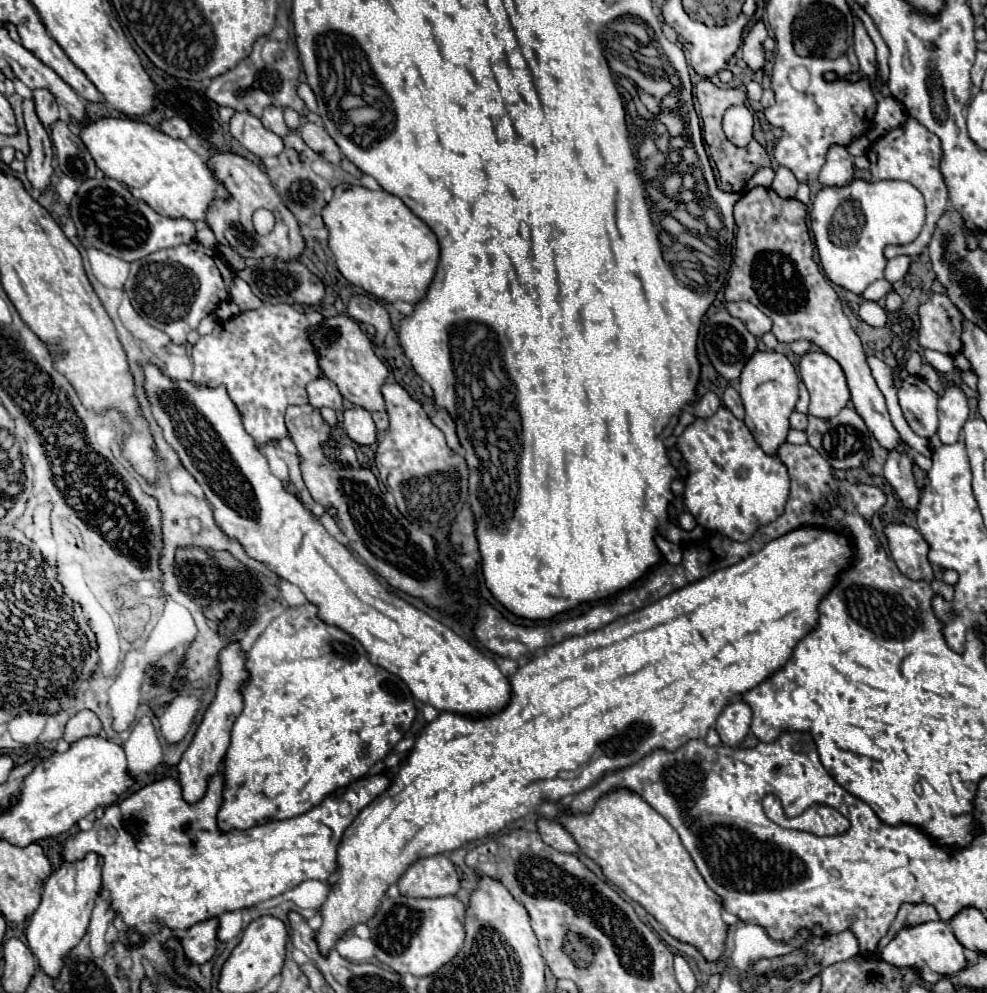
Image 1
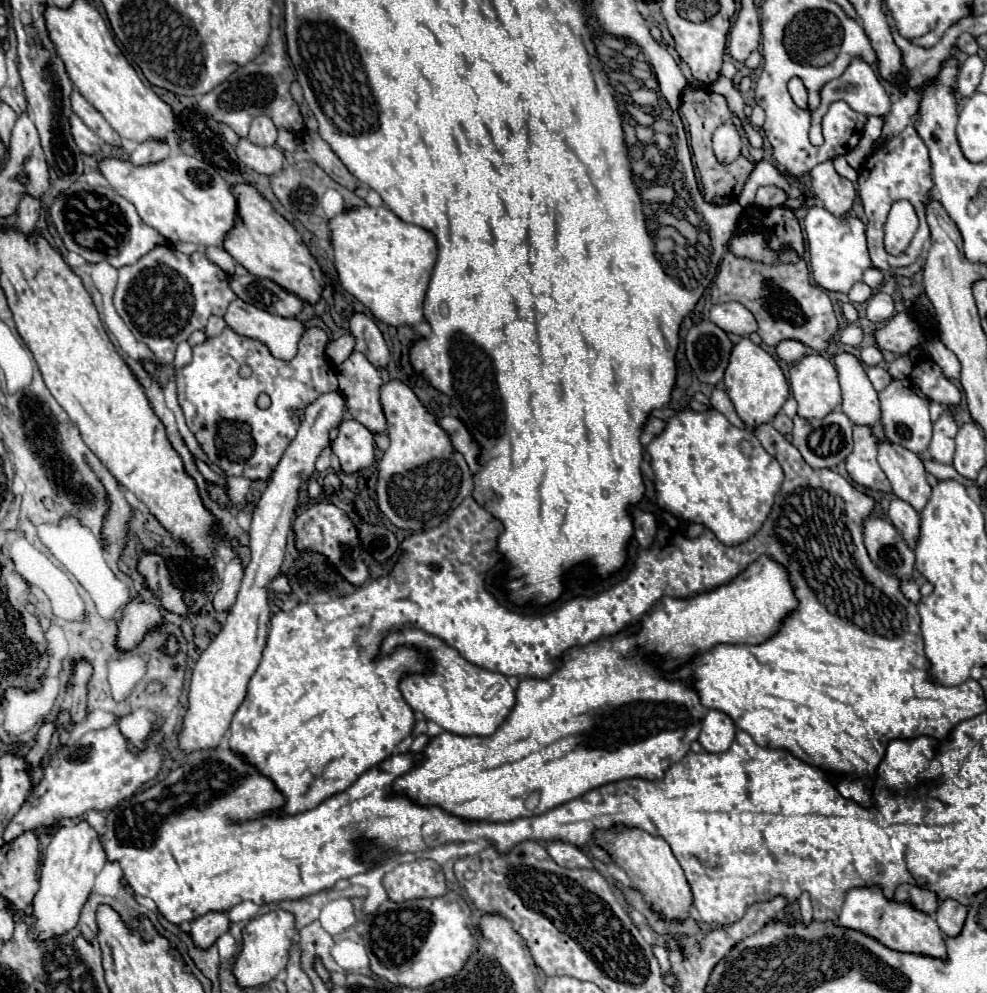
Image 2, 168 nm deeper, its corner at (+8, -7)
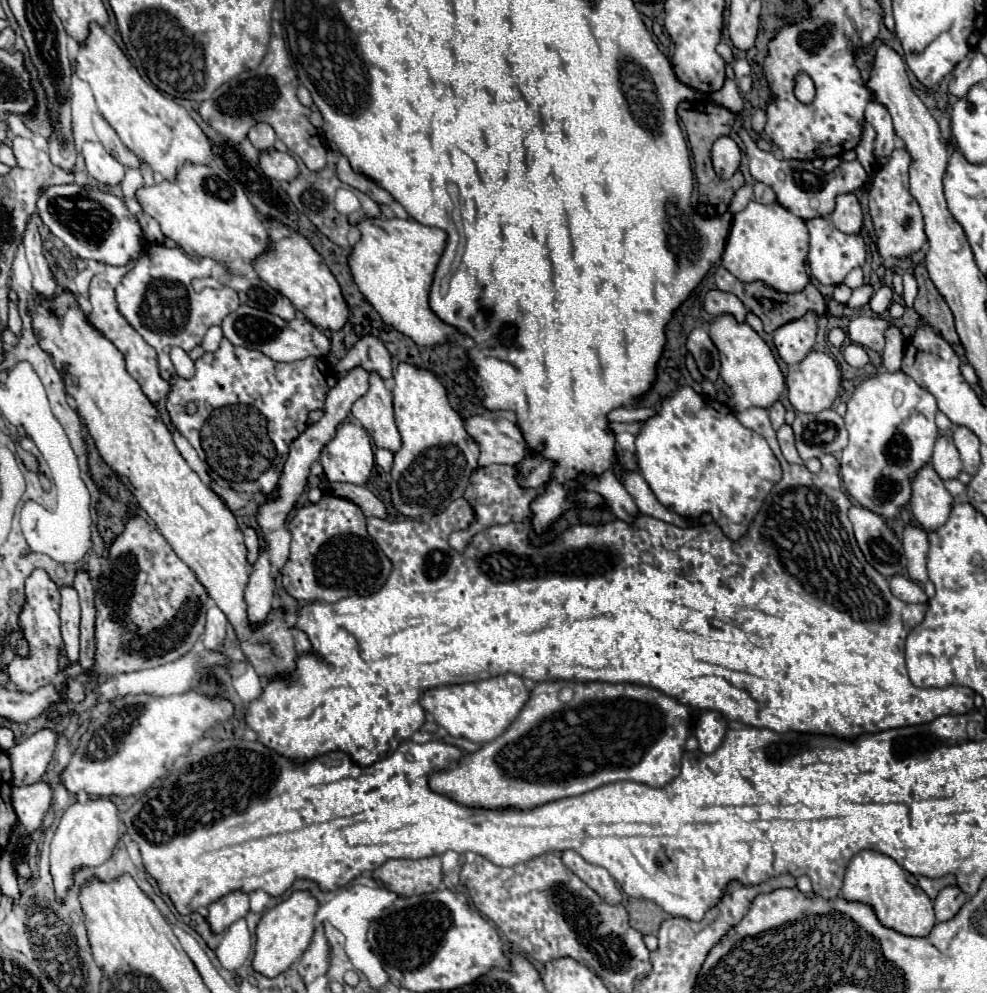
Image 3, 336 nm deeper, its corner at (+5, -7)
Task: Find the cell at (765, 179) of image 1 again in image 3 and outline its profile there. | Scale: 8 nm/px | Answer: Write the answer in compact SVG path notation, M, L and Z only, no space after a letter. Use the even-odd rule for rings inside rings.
M744 128L740 129L738 134L746 146L751 176L757 182L771 186L773 192L777 194L777 202L803 220L831 214L831 210L835 210L835 198L839 194L855 192L867 180L867 174L865 174L863 166L859 164L859 160L853 160L853 162L841 160L841 164L833 172L823 172L823 170L815 168L809 160L777 160L771 152L759 150Z

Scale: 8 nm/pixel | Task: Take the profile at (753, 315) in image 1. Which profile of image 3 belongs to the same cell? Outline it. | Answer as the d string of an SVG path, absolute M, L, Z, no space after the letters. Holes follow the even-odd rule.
M707 290L705 294L705 302L703 302L705 312L709 312L711 316L719 316L723 312L733 314L739 322L745 322L745 314L747 308L743 306L743 302L731 294L731 292L721 292L721 290Z

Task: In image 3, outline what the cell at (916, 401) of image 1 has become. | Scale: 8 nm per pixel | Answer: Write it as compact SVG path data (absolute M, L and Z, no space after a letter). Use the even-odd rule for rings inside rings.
M881 370L871 378L865 378L855 386L851 398L847 400L845 426L849 432L849 444L841 452L841 480L847 494L859 502L863 508L887 518L897 520L901 516L901 508L911 502L911 482L915 474L933 460L933 444L939 436L935 426L937 400L931 392L923 390L911 376L899 372Z

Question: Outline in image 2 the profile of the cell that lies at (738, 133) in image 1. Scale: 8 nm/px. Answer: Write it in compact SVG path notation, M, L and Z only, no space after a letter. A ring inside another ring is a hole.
M726 122L724 126L718 126L714 132L714 154L720 162L728 164L734 162L740 156L740 134L732 122Z

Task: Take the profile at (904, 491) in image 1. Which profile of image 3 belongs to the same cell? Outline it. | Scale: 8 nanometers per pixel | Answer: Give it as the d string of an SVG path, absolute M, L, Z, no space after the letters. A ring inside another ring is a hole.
M907 526L903 532L903 548L907 556L907 572L909 578L915 582L925 584L927 582L927 550L929 550L929 540L927 532L923 532L917 526Z

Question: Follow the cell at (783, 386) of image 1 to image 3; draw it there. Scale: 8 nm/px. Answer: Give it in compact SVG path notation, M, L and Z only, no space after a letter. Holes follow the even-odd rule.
M719 314L713 320L709 334L719 350L721 378L732 390L732 396L729 398L730 408L735 412L743 412L751 406L769 408L775 400L779 400L785 388L785 378L775 362L771 348L747 322L737 322L733 314Z

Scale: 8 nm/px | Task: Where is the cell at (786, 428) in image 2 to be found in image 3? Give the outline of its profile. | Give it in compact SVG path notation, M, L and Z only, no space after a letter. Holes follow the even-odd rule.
M775 402L775 404L771 404L767 408L767 412L769 412L769 420L771 420L773 428L779 430L785 424L785 408L783 408L783 404L781 402Z

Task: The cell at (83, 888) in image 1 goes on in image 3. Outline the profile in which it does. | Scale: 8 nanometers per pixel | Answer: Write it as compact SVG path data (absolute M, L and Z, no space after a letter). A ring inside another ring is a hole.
M87 798L85 802L71 804L55 830L51 842L51 876L55 884L57 898L65 898L69 886L73 884L73 872L85 866L99 866L109 860L115 844L119 840L119 810L111 798Z

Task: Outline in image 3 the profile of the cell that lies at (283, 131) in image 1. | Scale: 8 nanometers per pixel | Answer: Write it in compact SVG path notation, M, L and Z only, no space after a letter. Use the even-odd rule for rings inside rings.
M259 122L255 124L251 130L249 130L249 140L251 144L259 150L259 152L267 152L273 148L273 142L275 142L275 132L269 124L265 122Z

